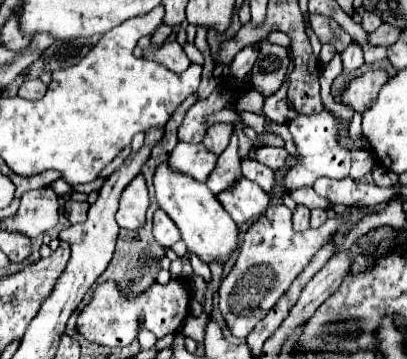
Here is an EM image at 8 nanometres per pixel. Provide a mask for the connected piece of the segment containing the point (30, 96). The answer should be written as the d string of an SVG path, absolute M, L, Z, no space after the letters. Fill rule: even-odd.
M33 78L33 80L25 80L17 92L19 98L25 98L25 100L39 100L43 94L45 94L47 86L39 80L39 78Z

